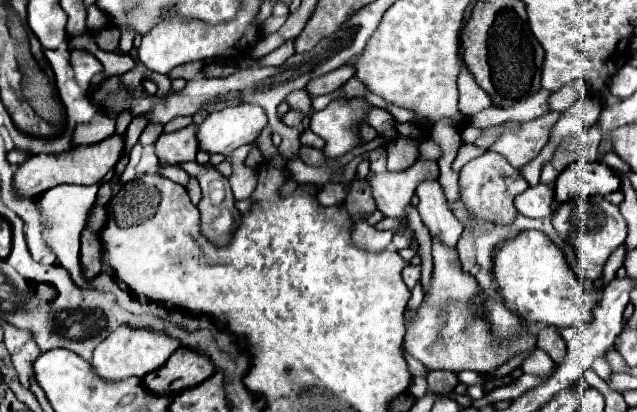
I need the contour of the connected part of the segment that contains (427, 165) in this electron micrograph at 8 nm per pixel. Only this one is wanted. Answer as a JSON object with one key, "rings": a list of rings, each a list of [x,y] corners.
{"rings":[[[421,158],[405,172],[389,172],[389,170],[369,172],[367,178],[369,178],[369,186],[377,202],[377,208],[383,212],[383,216],[407,220],[405,204],[409,204],[417,184],[437,176],[439,176],[437,162]]]}

